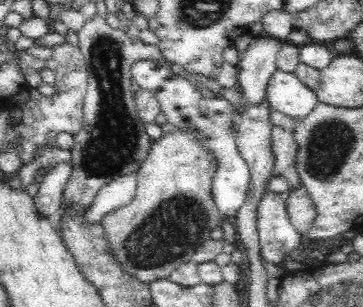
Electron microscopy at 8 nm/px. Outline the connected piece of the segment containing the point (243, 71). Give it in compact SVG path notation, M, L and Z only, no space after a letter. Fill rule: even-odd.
M256 36L248 49L239 53L237 91L250 106L259 106L266 98L266 86L276 71L276 55L283 43Z

